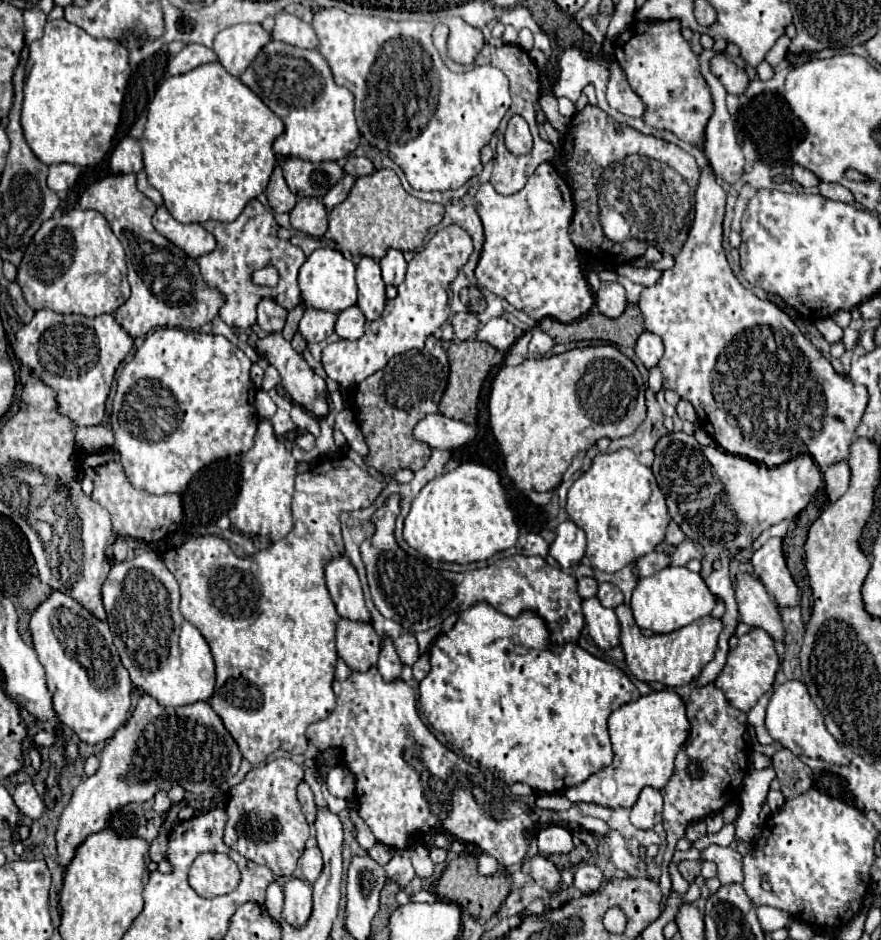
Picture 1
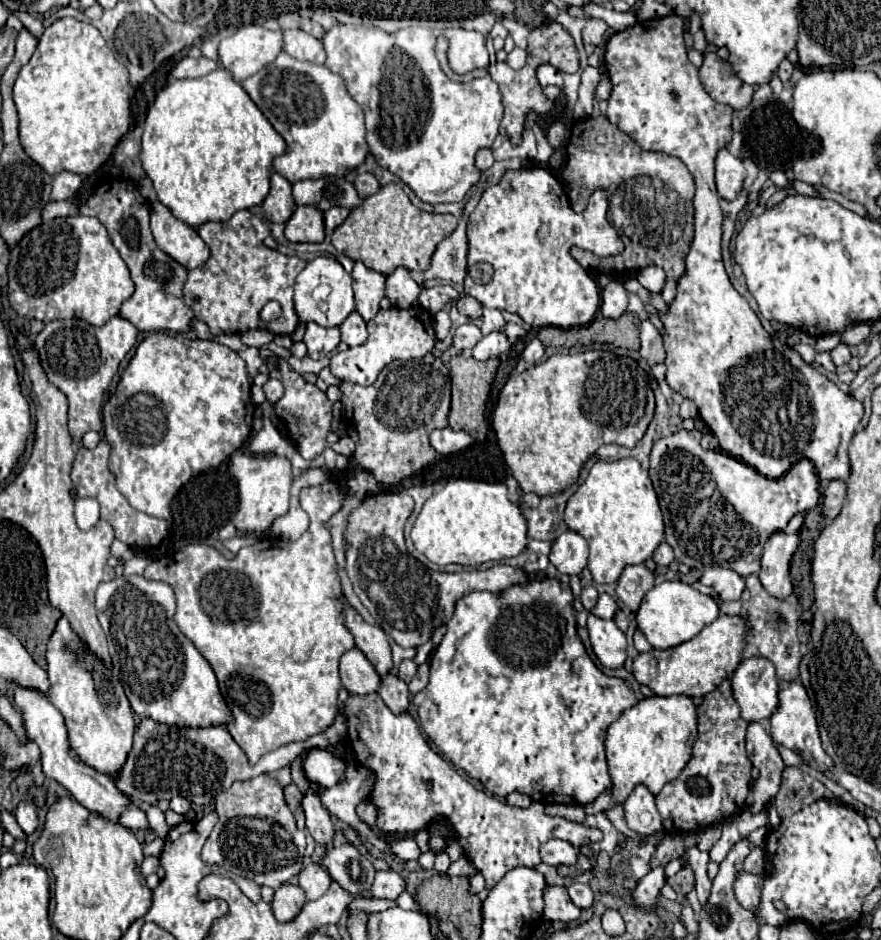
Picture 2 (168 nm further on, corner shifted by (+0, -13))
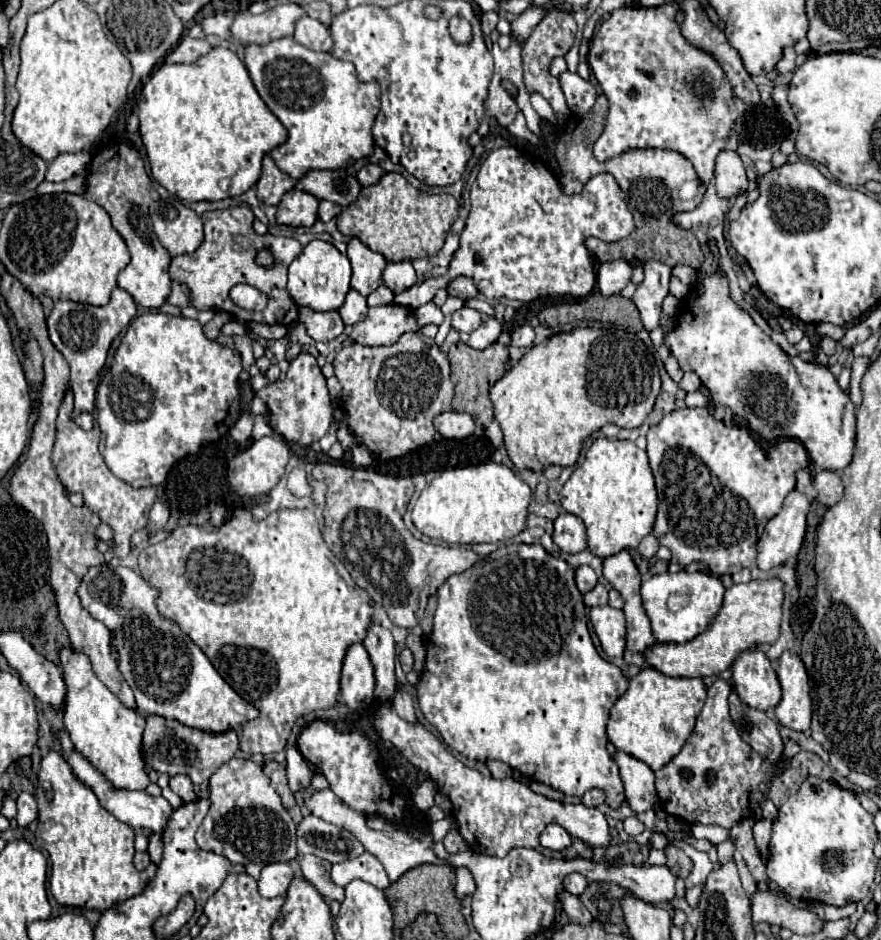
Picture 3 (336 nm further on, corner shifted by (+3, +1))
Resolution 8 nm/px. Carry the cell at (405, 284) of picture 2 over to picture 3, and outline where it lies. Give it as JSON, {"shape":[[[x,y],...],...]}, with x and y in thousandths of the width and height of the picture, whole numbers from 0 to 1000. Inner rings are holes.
{"shape":[[[457,277],[457,279],[442,279],[437,289],[435,289],[435,302],[446,309],[448,313],[467,306],[469,302],[473,300],[473,294],[471,294],[471,285],[464,277]]]}

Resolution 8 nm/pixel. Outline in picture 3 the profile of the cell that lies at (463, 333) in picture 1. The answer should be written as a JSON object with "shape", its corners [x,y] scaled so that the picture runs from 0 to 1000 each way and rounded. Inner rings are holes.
{"shape":[[[526,326],[523,330],[519,330],[514,334],[514,349],[519,353],[528,353],[528,355],[535,355],[537,351],[541,351],[546,347],[548,338],[546,338],[546,332],[539,330],[539,328],[532,328],[532,326]]]}

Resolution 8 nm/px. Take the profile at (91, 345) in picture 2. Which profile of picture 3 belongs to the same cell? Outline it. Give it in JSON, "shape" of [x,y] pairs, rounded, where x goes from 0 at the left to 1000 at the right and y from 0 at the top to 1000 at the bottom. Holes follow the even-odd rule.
{"shape":[[[135,304],[128,309],[124,323],[119,326],[101,326],[101,323],[87,323],[87,321],[65,321],[58,336],[53,338],[56,357],[62,370],[76,381],[81,389],[81,413],[85,419],[85,436],[83,445],[99,436],[106,438],[108,434],[108,415],[112,409],[112,400],[117,396],[121,372],[128,364],[128,360],[146,347],[146,343],[153,338],[156,323],[151,315]]]}

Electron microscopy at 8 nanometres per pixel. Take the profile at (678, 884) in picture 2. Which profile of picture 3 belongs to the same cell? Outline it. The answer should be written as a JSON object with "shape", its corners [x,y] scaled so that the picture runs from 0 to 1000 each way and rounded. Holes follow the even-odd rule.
{"shape":[[[759,898],[759,900],[755,902],[755,911],[757,911],[757,923],[759,923],[766,932],[771,932],[771,934],[780,934],[780,930],[782,930],[784,923],[787,923],[784,913],[778,911],[778,909],[775,909],[771,902],[766,902],[764,898]]]}

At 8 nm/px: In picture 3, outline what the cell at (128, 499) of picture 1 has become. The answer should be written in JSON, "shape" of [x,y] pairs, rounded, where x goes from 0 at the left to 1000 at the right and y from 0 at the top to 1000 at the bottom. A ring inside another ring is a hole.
{"shape":[[[76,413],[67,443],[65,443],[65,464],[62,464],[62,474],[60,474],[60,496],[62,502],[69,511],[69,515],[76,519],[76,523],[90,523],[94,526],[96,538],[108,545],[117,555],[121,555],[128,562],[128,589],[133,594],[142,594],[146,589],[146,574],[153,564],[160,564],[169,555],[169,543],[176,536],[176,519],[151,519],[144,513],[131,509],[121,494],[117,491],[117,485],[112,481],[112,455],[96,460],[92,457],[85,447],[81,445],[83,438],[83,417]]]}

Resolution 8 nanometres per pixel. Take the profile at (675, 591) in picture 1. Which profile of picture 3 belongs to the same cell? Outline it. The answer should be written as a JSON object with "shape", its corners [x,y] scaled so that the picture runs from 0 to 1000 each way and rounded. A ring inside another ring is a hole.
{"shape":[[[753,609],[739,613],[739,617],[728,621],[730,647],[739,660],[741,677],[748,685],[778,685],[798,674],[816,653],[821,643],[821,632],[823,623],[818,615],[809,613],[807,609],[784,609],[784,611]],[[768,632],[778,632],[780,640],[768,643]]]}

